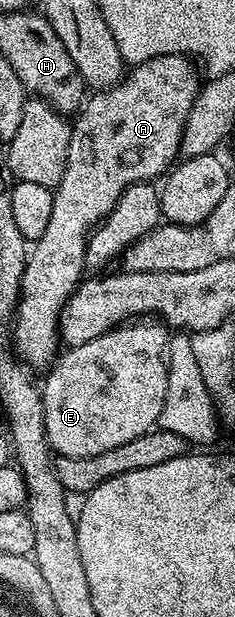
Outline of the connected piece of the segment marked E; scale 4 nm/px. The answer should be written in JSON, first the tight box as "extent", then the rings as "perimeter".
{"extent":[42,320,169,456],"perimeter":[[[132,320],[122,326],[116,326],[110,332],[90,340],[90,344],[82,344],[65,349],[57,357],[54,365],[47,371],[48,380],[42,384],[42,397],[44,399],[44,423],[48,445],[59,456],[98,456],[98,452],[106,452],[110,448],[118,448],[118,444],[127,444],[134,440],[134,436],[142,436],[145,432],[157,425],[162,415],[163,405],[166,404],[168,364],[166,361],[166,347],[169,343],[169,331],[156,320]]]}

